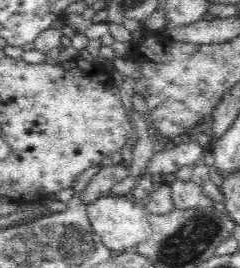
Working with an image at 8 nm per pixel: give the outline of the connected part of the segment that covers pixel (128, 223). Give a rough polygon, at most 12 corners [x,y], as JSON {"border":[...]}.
{"border":[[126,194],[86,206],[111,250],[132,251],[152,233],[145,207]]}

